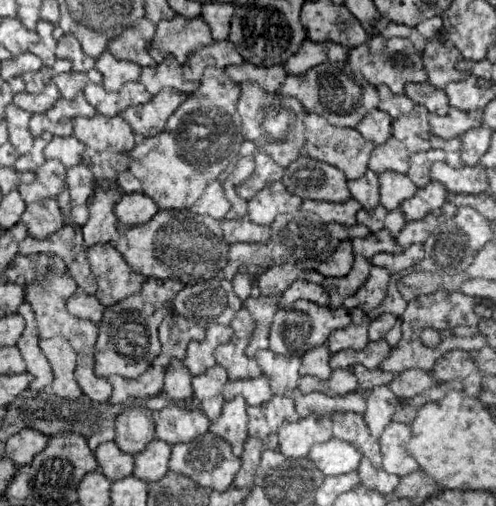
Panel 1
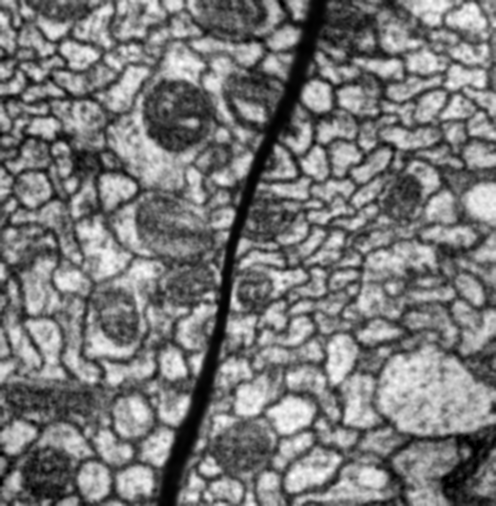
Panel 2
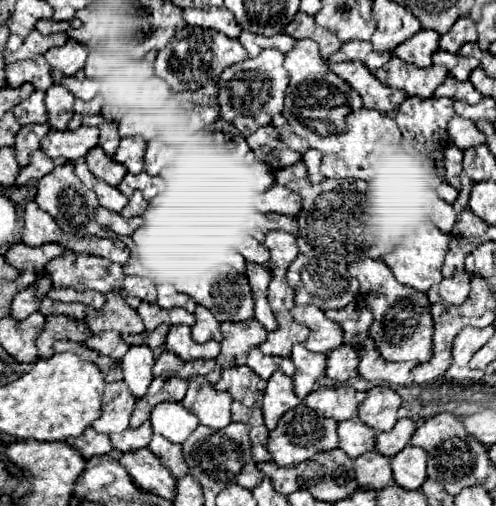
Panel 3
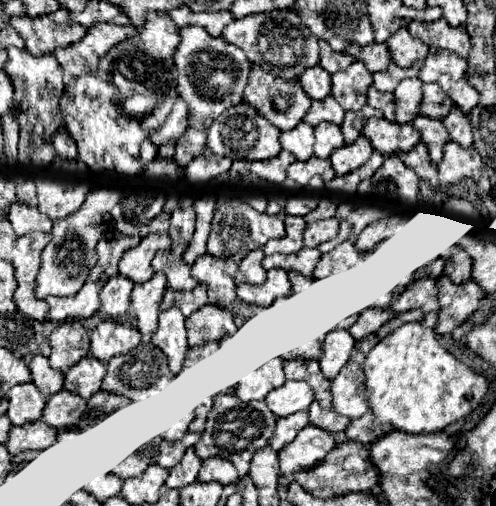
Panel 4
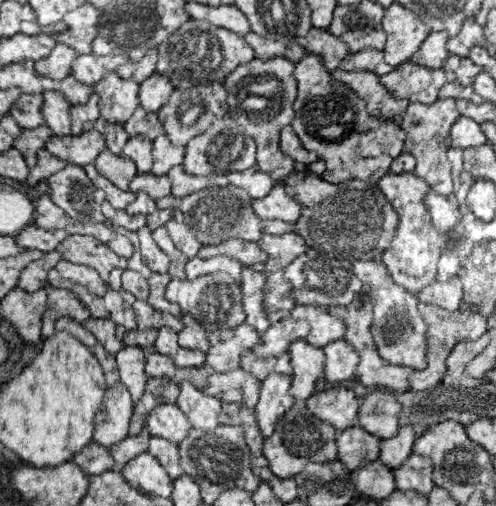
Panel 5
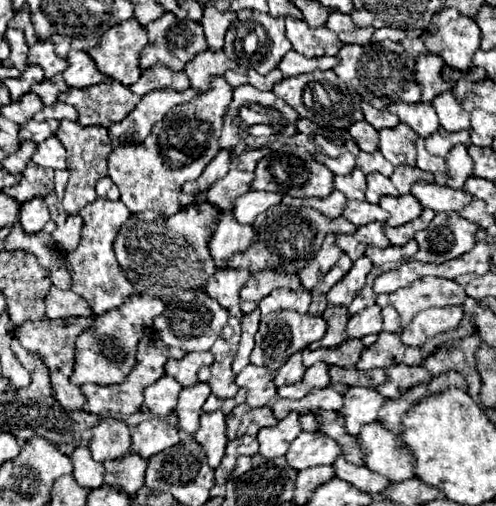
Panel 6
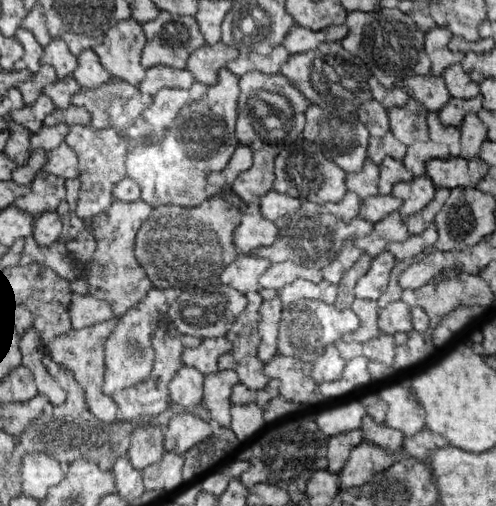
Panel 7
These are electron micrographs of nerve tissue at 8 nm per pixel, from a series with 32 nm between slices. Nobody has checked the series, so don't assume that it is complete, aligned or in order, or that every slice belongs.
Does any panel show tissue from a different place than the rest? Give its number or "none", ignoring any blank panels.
none

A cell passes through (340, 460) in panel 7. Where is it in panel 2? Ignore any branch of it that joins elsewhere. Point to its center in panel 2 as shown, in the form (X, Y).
(289, 450)

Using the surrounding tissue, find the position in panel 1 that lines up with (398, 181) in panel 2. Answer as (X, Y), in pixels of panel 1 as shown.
(449, 225)

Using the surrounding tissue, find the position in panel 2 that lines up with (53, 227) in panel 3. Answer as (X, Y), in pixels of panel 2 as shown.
(426, 209)

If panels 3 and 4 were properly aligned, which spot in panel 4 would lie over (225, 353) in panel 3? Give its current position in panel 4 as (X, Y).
(228, 293)

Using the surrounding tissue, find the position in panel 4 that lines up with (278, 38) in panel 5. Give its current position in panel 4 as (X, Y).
(201, 8)

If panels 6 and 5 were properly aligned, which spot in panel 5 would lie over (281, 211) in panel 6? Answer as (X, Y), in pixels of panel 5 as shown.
(225, 191)

